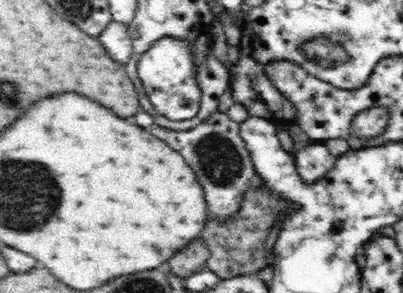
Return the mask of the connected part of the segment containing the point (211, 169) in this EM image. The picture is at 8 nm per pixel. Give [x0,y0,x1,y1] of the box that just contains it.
[149,112,255,223]

